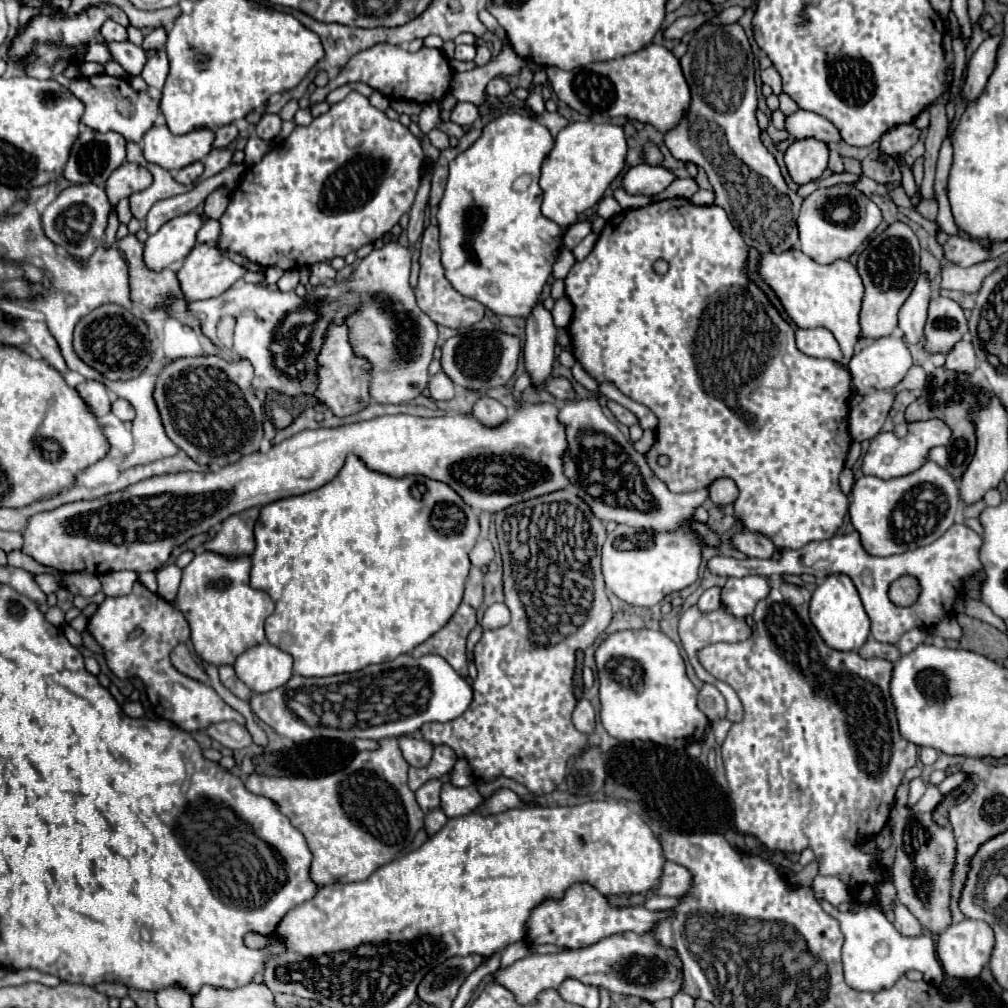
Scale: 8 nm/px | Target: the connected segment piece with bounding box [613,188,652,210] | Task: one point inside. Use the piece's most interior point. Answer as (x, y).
(627, 201)

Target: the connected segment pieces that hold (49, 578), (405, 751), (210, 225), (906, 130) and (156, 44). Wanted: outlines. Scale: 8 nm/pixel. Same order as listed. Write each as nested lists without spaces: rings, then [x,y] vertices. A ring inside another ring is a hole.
[[[42,573],[42,575],[36,575],[34,581],[38,583],[38,587],[44,591],[44,593],[52,593],[60,587],[60,579],[56,575],[50,575],[50,573]]]
[[[400,737],[400,749],[404,759],[412,765],[412,767],[426,767],[432,759],[432,745],[428,741],[422,739],[414,739],[414,737]]]
[[[204,219],[204,225],[202,225],[202,229],[198,231],[196,239],[198,239],[198,243],[208,243],[208,245],[212,245],[212,243],[218,239],[218,235],[220,235],[220,223],[214,221],[214,219]]]
[[[914,123],[898,125],[880,137],[878,151],[886,157],[902,157],[910,147],[914,147],[920,133],[922,131]]]
[[[154,29],[152,33],[148,33],[144,37],[142,49],[144,51],[154,51],[154,49],[160,49],[164,43],[166,43],[166,31],[164,29]]]

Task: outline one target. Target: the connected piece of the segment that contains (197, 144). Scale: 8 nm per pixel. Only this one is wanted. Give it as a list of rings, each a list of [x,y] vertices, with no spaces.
[[[154,125],[144,133],[140,145],[148,163],[156,163],[168,171],[178,171],[206,157],[212,149],[212,141],[214,133],[210,129],[194,129],[186,135],[174,135],[168,125]]]

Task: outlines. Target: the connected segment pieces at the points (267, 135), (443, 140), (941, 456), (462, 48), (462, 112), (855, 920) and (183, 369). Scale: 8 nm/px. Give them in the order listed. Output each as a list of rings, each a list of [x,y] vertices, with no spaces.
[[[266,113],[266,115],[262,115],[262,119],[256,125],[256,135],[264,141],[272,141],[274,137],[278,137],[280,127],[282,127],[282,119],[278,115]]]
[[[434,129],[432,133],[428,133],[428,139],[430,139],[430,143],[432,143],[434,147],[438,147],[440,151],[442,151],[442,149],[448,149],[448,135],[446,135],[444,131]]]
[[[936,447],[936,449],[932,449],[932,451],[928,453],[928,459],[930,459],[930,461],[936,461],[942,469],[946,469],[946,465],[948,465],[946,447]]]
[[[456,45],[456,59],[458,61],[472,61],[476,55],[476,47],[474,45]]]
[[[456,103],[456,107],[452,109],[450,119],[458,125],[472,125],[478,119],[478,107],[472,103]]]
[[[822,901],[822,907],[826,913],[836,917],[844,933],[846,941],[842,947],[842,963],[844,963],[846,983],[852,989],[874,993],[874,991],[892,987],[910,969],[924,973],[926,983],[932,983],[932,985],[942,983],[944,969],[936,957],[936,949],[930,935],[920,935],[920,937],[900,935],[876,905],[860,905],[856,913],[850,913],[850,911],[842,913],[824,901]]]
[[[218,355],[182,357],[168,363],[156,379],[154,401],[170,441],[200,465],[232,465],[240,457],[256,453],[262,441],[264,409],[252,391],[252,365],[248,361],[232,361]]]

